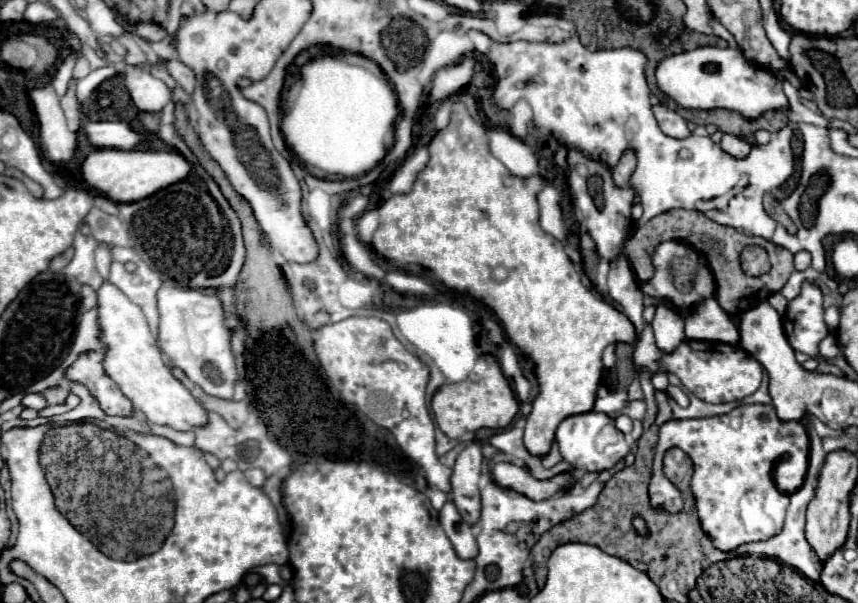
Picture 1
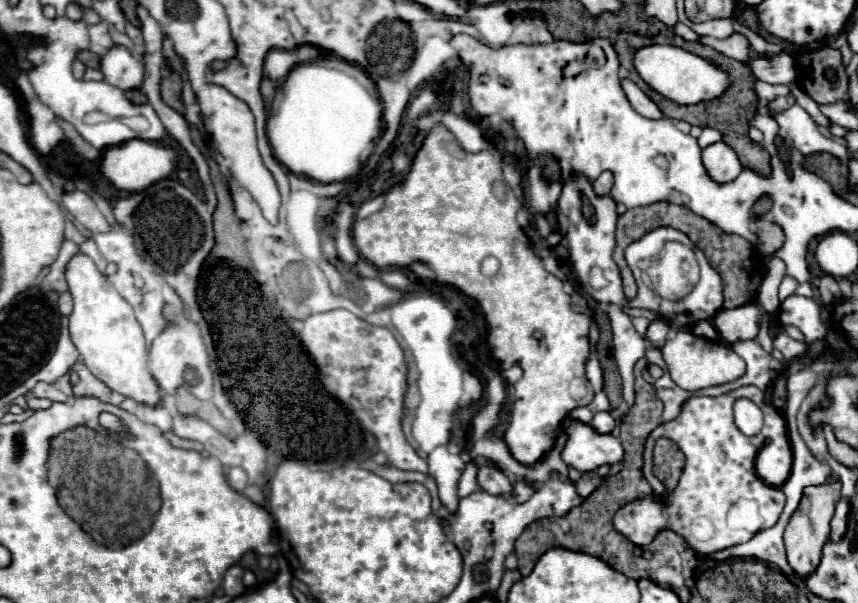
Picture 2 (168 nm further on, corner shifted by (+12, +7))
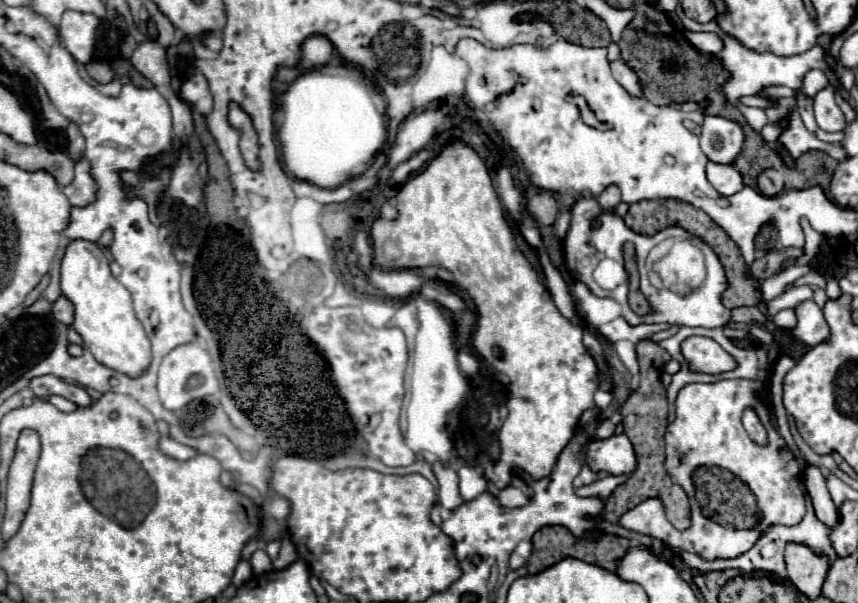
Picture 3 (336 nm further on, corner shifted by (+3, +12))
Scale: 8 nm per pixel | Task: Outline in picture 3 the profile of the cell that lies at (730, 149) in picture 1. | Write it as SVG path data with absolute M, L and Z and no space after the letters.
M708 163L706 167L706 173L708 173L708 181L710 185L722 195L722 197L730 197L738 191L742 191L744 183L742 183L742 177L740 173L736 171L734 165L720 165L720 163Z

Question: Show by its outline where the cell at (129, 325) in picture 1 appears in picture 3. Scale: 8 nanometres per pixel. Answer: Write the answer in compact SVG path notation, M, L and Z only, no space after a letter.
M74 239L66 245L66 253L60 265L60 285L62 295L74 305L72 327L84 339L84 345L102 365L138 377L150 363L150 341L148 335L134 315L132 297L122 287L122 283L110 273L108 259L98 247L98 243Z

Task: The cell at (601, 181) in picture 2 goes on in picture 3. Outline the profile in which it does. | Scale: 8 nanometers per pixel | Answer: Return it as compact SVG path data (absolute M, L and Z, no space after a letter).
M616 185L606 187L598 197L598 205L602 207L602 211L614 211L618 203L620 203L620 189Z

